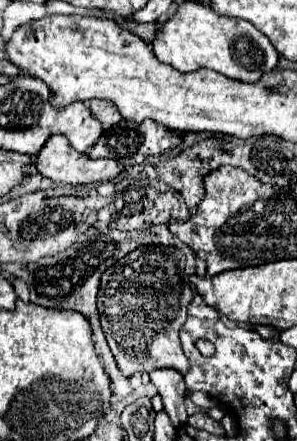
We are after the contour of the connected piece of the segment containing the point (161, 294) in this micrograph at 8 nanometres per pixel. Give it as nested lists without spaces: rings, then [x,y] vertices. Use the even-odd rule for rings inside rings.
[[[148,245],[138,247],[102,275],[98,291],[100,323],[124,377],[154,369],[176,369],[182,375],[190,371],[188,357],[178,339],[178,331],[188,317],[186,307],[194,297],[184,281],[184,263],[186,259],[180,249]]]

